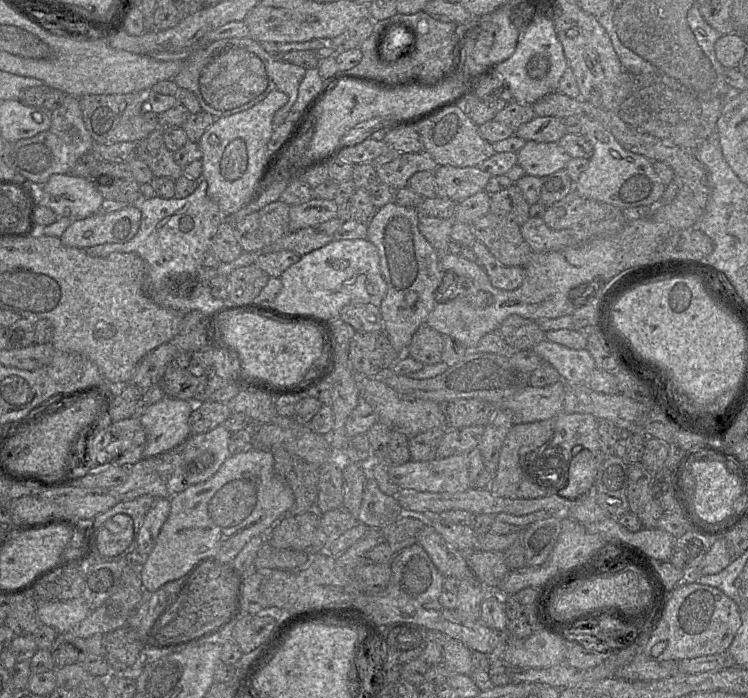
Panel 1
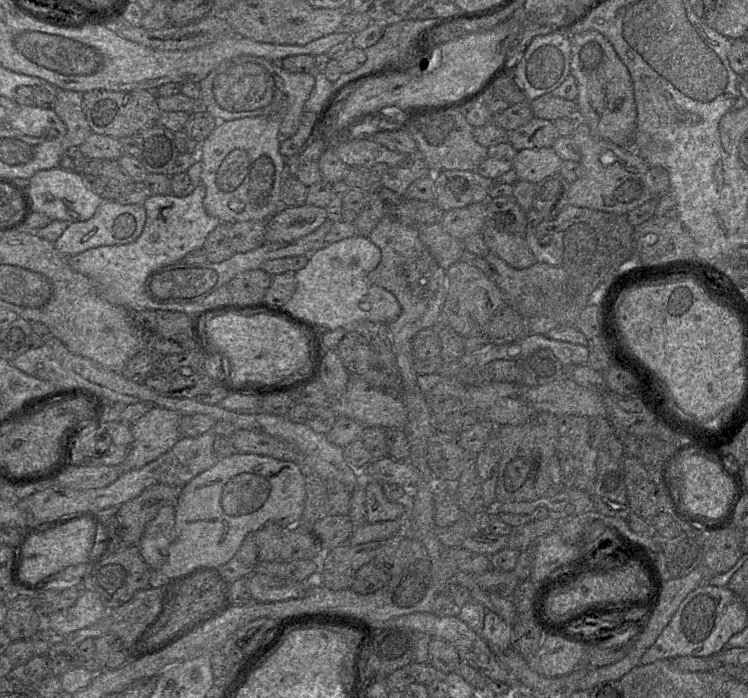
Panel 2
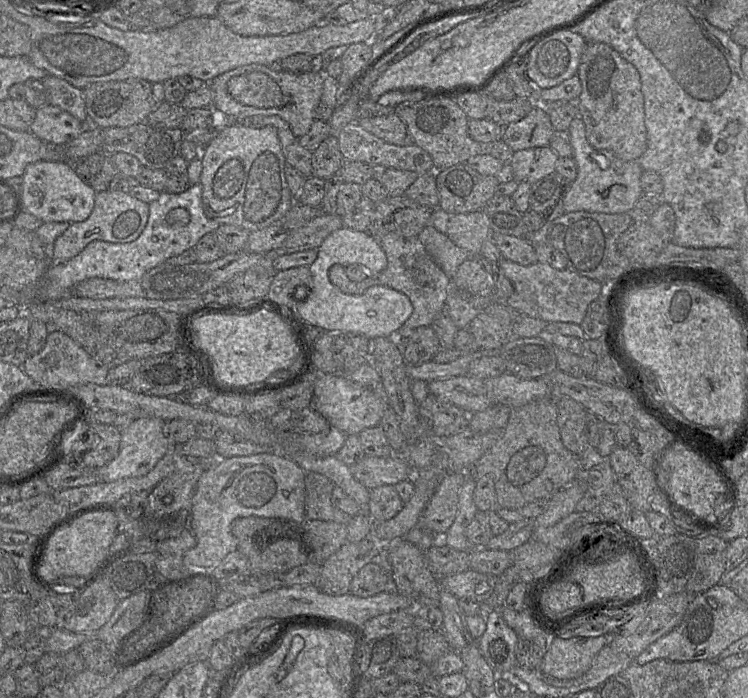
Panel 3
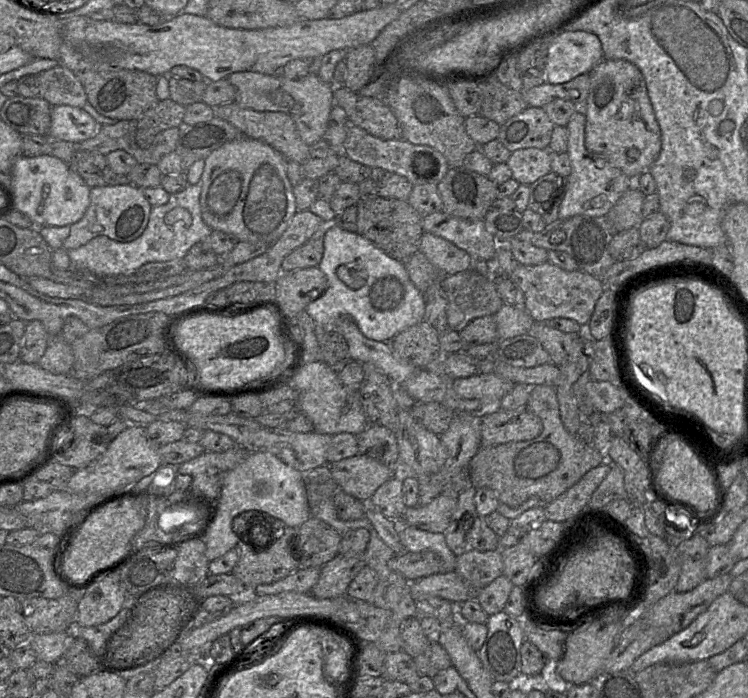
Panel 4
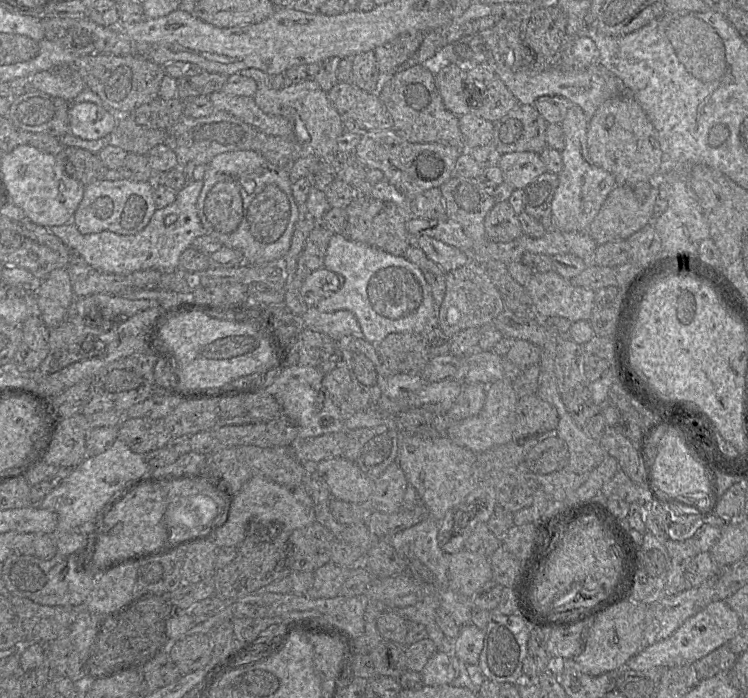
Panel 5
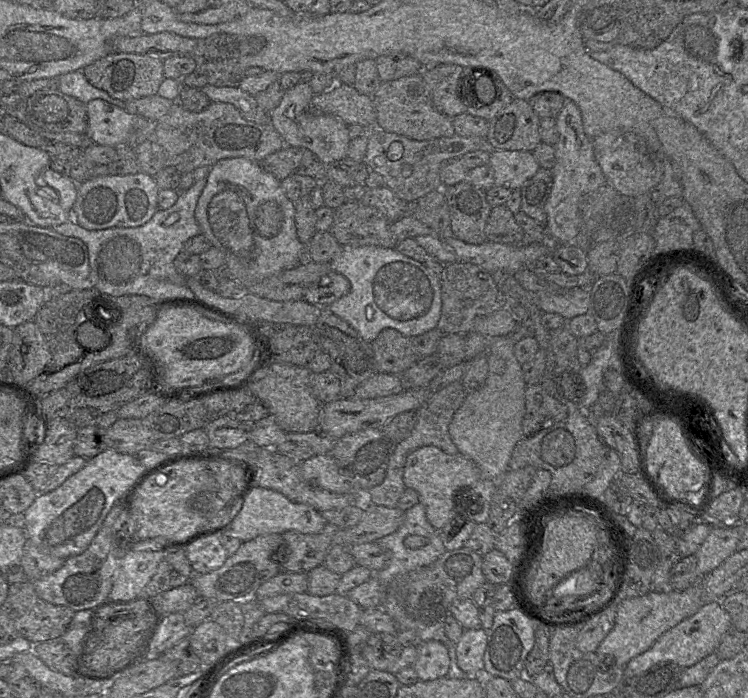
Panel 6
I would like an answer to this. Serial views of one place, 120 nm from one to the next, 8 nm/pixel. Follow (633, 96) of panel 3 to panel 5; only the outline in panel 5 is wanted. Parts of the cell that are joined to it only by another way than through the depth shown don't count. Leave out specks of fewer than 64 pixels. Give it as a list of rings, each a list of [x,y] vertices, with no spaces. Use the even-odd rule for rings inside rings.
[[[632,96],[615,97],[605,101],[588,122],[587,148],[591,160],[611,173],[617,184],[634,186],[638,182],[654,180],[659,171],[662,150],[659,135],[641,105]]]

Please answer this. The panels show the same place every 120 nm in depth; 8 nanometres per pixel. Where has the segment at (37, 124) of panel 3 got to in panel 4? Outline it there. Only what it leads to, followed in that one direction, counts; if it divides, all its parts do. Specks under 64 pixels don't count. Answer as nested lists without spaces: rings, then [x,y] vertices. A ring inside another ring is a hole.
[[[67,105],[53,106],[48,136],[51,140],[81,143],[96,136],[101,127],[82,108]]]

